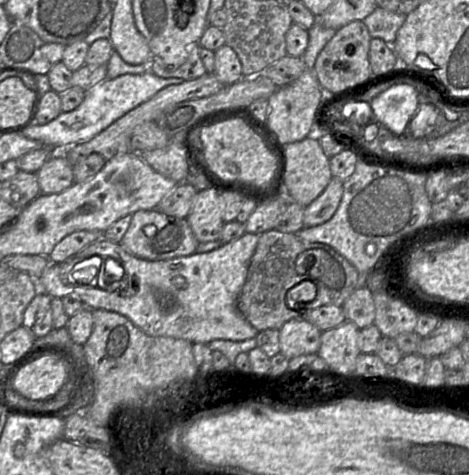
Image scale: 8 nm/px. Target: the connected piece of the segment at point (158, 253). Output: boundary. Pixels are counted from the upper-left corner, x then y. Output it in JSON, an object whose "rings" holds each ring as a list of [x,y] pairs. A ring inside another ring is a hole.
{"rings":[[[156,209],[140,210],[131,215],[128,230],[121,245],[132,255],[148,261],[168,260],[189,256],[196,252],[199,244],[187,219],[168,216]]]}

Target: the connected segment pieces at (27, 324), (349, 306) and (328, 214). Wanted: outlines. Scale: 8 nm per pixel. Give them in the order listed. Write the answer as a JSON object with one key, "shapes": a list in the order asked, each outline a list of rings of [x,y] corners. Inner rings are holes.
{"shapes":[[[[39,291],[24,312],[23,326],[36,339],[47,335],[54,328],[51,299],[48,294]]],[[[363,284],[351,293],[342,308],[346,319],[353,322],[359,329],[374,323],[375,303],[373,292]]],[[[332,177],[325,190],[304,209],[304,227],[327,222],[337,211],[343,195],[344,181]]]]}

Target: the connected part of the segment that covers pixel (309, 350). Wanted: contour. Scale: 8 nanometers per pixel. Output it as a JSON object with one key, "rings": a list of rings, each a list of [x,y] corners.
{"rings":[[[291,319],[279,332],[280,353],[287,359],[318,353],[322,331],[310,321]]]}

